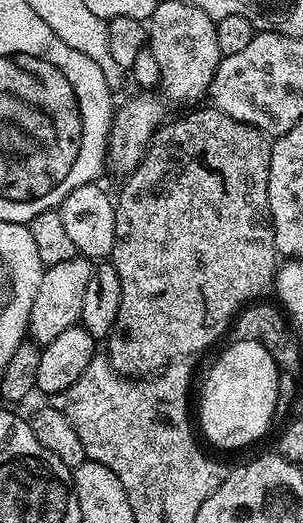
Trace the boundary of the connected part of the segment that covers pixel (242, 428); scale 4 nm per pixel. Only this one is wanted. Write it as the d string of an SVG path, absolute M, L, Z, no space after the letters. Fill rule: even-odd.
M234 339L232 343L210 366L201 388L200 435L224 450L248 448L258 443L256 440L274 423L279 394L279 369L275 358L271 358L259 342Z

